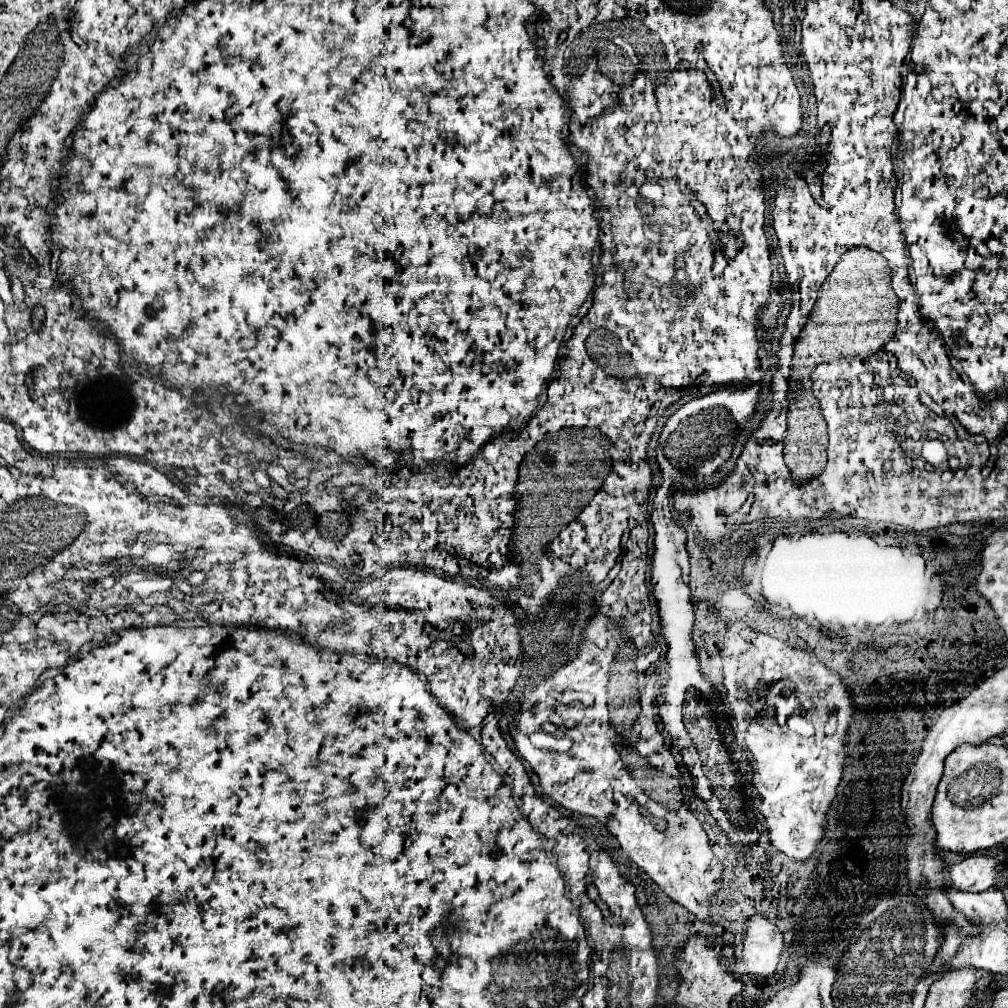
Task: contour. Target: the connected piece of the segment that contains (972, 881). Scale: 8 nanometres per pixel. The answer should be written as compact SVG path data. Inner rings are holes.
M973 855L949 869L951 885L957 891L981 893L997 885L997 869L1001 861L995 855Z

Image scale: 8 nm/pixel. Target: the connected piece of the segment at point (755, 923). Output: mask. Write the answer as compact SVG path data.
M761 915L751 917L747 925L749 939L743 943L741 961L737 961L739 973L773 977L783 951L783 933Z

